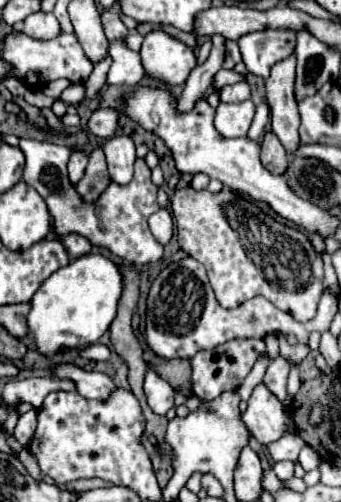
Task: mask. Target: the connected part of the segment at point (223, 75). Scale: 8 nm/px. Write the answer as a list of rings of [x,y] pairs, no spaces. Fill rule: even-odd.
[[[219,70],[217,74],[215,74],[215,80],[211,82],[211,86],[215,88],[215,90],[219,90],[219,88],[223,88],[223,86],[227,86],[227,84],[235,84],[235,82],[241,82],[241,80],[245,80],[245,76],[243,74],[237,74],[235,70]]]

